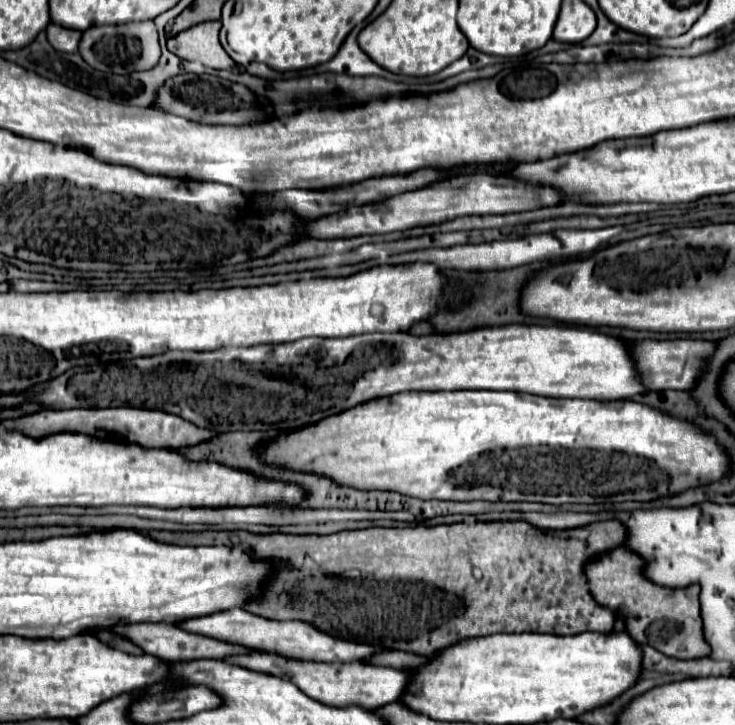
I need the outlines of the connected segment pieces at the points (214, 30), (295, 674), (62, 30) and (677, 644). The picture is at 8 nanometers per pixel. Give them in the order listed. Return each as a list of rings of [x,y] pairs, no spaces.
[[[220,21],[198,23],[176,37],[168,39],[168,51],[186,61],[198,61],[212,69],[234,69],[234,61],[228,57],[218,41]]]
[[[250,651],[244,655],[228,655],[222,661],[230,665],[238,665],[250,671],[262,671],[268,675],[276,675],[282,679],[292,681],[298,689],[302,689],[306,695],[326,703],[326,705],[338,705],[338,707],[350,707],[350,705],[362,705],[366,709],[378,709],[386,703],[394,703],[400,699],[400,693],[404,693],[404,687],[408,683],[408,673],[390,669],[390,667],[376,667],[368,663],[320,663],[320,661],[302,661],[302,659],[288,659],[280,655],[270,655],[262,651]]]
[[[48,23],[48,25],[46,25],[46,37],[48,37],[48,43],[50,43],[56,51],[76,53],[80,31],[76,31],[76,29],[66,29],[66,27]]]
[[[616,547],[614,551],[606,551],[598,557],[594,557],[592,561],[588,561],[586,565],[586,587],[592,593],[594,601],[602,607],[612,609],[614,613],[622,613],[626,619],[626,633],[638,643],[638,645],[650,645],[654,649],[658,649],[660,653],[668,655],[668,657],[676,657],[676,659],[700,659],[706,657],[710,653],[710,647],[706,645],[704,637],[702,637],[702,621],[700,621],[700,603],[698,603],[698,593],[700,587],[698,585],[690,585],[686,589],[668,589],[668,587],[660,587],[654,585],[652,581],[648,581],[642,575],[642,567],[644,561],[634,555],[628,549]]]

